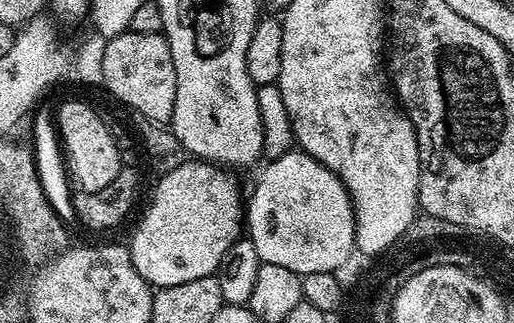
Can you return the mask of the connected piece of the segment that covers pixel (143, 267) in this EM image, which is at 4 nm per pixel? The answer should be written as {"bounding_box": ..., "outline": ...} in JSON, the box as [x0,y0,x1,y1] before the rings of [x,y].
{"bounding_box":[129,160,245,288],"outline":[[[186,160],[158,179],[155,195],[129,241],[133,264],[152,287],[162,288],[209,278],[222,266],[223,257],[233,243],[239,241],[245,226],[245,194],[239,191],[239,182],[234,177],[238,178],[230,169],[216,166],[213,162]]]}

